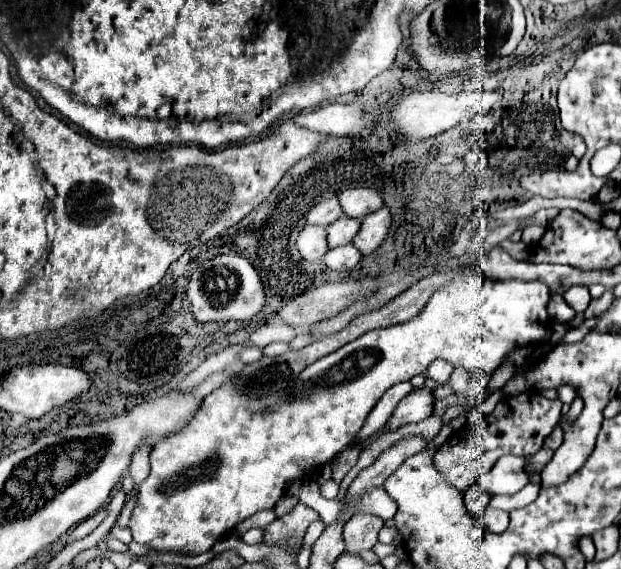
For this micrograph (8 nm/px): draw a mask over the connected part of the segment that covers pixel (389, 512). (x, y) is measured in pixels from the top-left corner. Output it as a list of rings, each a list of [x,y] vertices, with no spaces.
[[[375,488],[369,490],[367,496],[361,498],[361,508],[357,508],[357,512],[365,512],[365,514],[375,514],[383,520],[393,520],[397,506],[395,502],[391,502],[391,498],[387,498],[387,492],[383,488]]]

